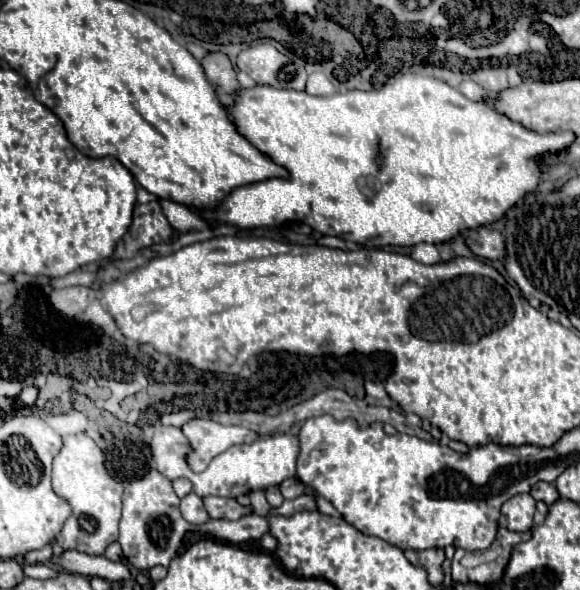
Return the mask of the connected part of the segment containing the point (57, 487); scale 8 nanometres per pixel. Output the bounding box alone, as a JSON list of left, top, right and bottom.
[53,434,123,556]

